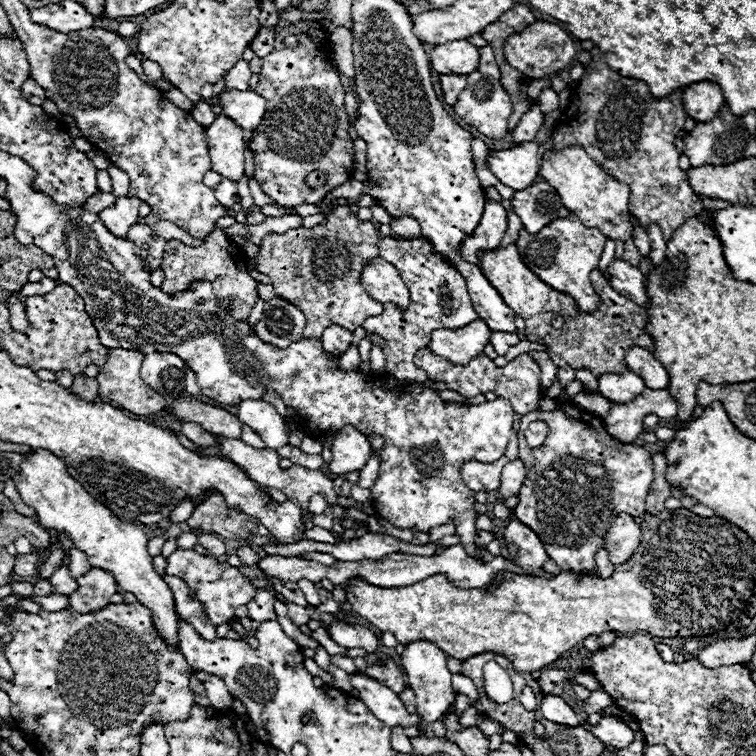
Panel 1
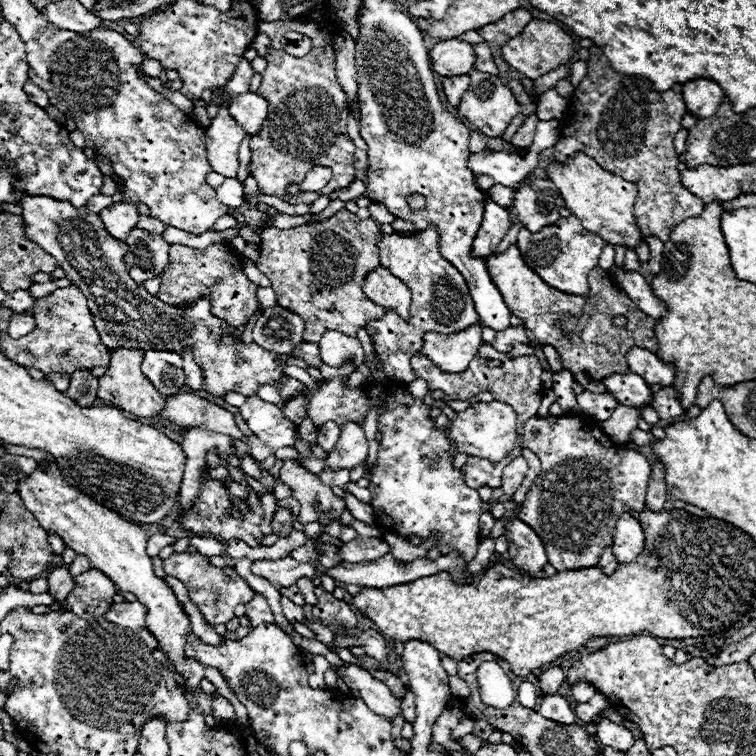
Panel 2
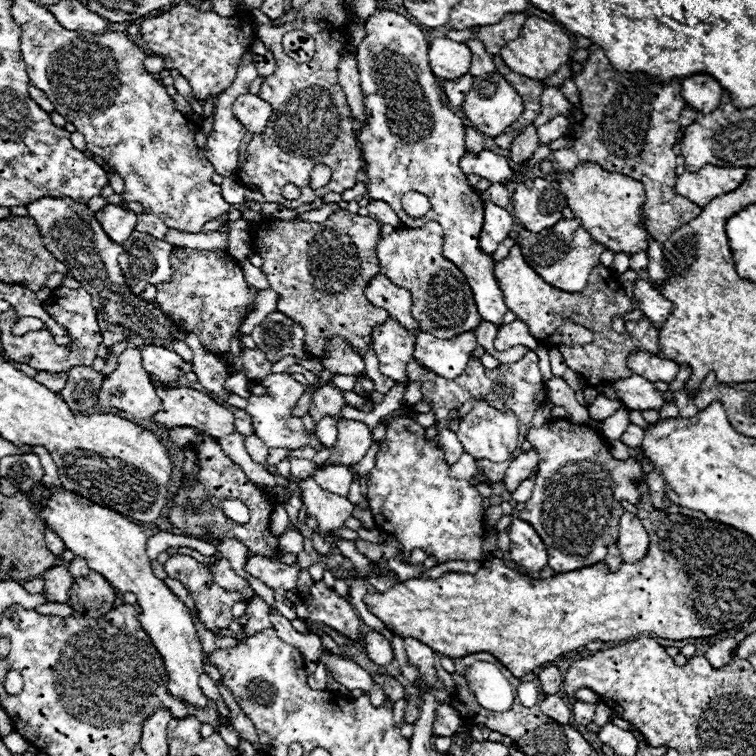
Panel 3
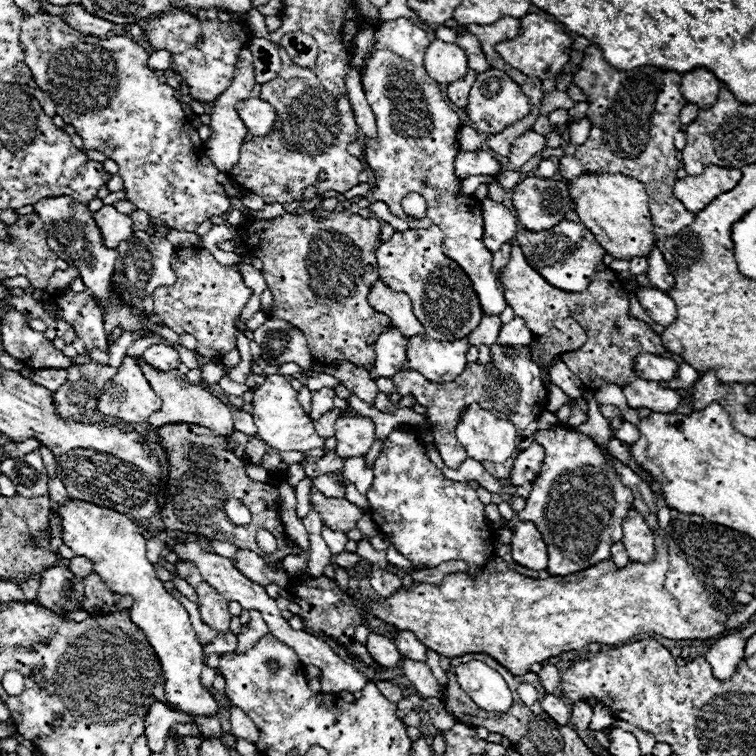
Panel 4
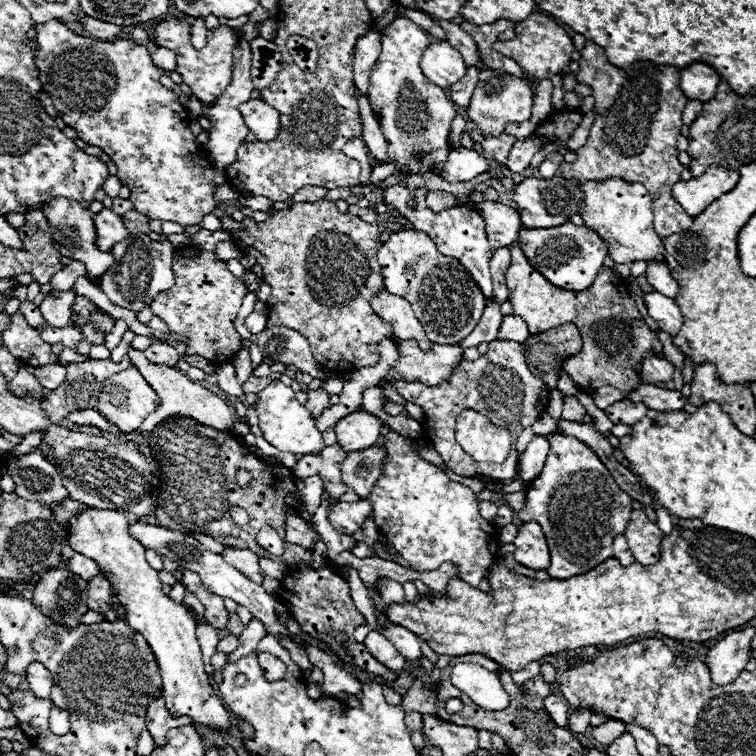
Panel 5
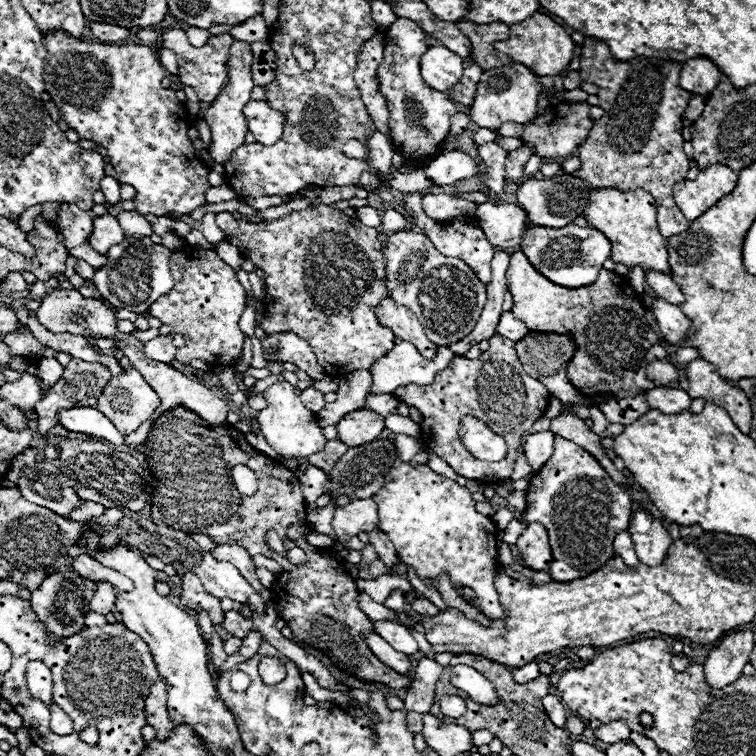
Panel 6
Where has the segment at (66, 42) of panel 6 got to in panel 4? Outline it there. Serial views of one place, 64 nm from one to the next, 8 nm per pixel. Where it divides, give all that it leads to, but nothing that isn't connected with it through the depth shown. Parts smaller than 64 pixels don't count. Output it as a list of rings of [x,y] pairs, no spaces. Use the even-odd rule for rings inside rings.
[[[42,12],[34,16],[26,14],[22,22],[22,46],[26,46],[26,64],[38,88],[54,100],[58,116],[76,128],[86,150],[104,152],[120,166],[118,176],[124,180],[126,200],[138,210],[144,210],[154,220],[164,220],[176,230],[194,232],[198,224],[230,208],[224,188],[216,182],[216,166],[206,156],[198,156],[202,140],[188,124],[180,100],[174,96],[174,90],[168,84],[160,84],[156,72],[148,68],[150,56],[146,48],[126,36],[110,36],[104,40],[86,36],[64,24],[58,16]]]

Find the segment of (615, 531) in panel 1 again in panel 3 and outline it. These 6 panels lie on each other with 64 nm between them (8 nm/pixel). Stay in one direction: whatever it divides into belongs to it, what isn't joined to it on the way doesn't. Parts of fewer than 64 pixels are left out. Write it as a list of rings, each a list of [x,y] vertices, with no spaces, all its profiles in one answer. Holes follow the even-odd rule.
[[[626,512],[620,518],[620,538],[616,544],[620,548],[624,562],[638,562],[646,556],[650,546],[650,536],[636,514]]]

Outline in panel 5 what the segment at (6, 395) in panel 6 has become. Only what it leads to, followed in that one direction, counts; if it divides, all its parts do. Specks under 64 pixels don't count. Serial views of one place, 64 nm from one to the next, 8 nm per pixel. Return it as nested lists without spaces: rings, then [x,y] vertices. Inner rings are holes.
[[[24,366],[24,368],[20,368],[18,374],[16,374],[16,378],[10,380],[8,390],[10,390],[16,398],[22,398],[22,396],[28,394],[28,392],[34,392],[34,394],[32,394],[34,400],[40,400],[40,398],[44,396],[44,388],[42,388],[40,382],[36,380],[36,376],[34,376],[34,368],[32,368],[32,366]]]

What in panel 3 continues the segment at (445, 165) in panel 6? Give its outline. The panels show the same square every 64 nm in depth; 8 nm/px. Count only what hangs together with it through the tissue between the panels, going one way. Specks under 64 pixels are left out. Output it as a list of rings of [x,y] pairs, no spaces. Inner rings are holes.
[[[482,150],[478,154],[466,152],[460,160],[460,170],[466,176],[478,174],[482,178],[488,178],[490,182],[500,182],[500,184],[508,184],[514,176],[514,168],[510,166],[508,158],[498,156],[490,150]]]

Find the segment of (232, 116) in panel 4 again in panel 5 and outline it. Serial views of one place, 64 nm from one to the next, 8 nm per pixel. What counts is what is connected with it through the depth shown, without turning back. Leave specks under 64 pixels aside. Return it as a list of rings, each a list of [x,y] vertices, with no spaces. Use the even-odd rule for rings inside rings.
[[[240,40],[234,46],[234,64],[232,64],[232,82],[230,86],[210,104],[210,108],[206,110],[206,118],[210,120],[212,128],[210,128],[210,140],[204,144],[208,160],[216,166],[216,168],[224,168],[230,166],[236,160],[236,150],[240,148],[240,144],[246,140],[248,128],[244,124],[244,118],[238,110],[238,106],[242,102],[250,100],[250,92],[254,90],[252,86],[252,78],[250,78],[250,62],[252,62],[252,52],[250,52],[250,44],[246,40]]]

